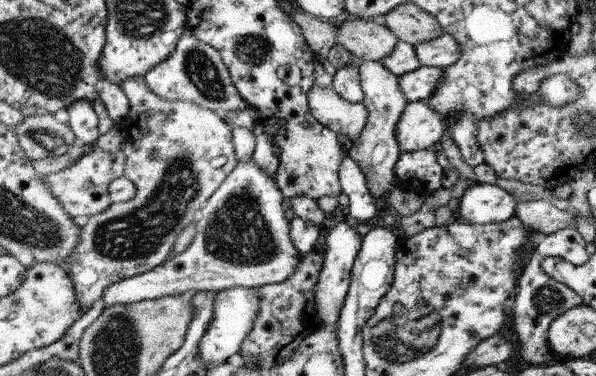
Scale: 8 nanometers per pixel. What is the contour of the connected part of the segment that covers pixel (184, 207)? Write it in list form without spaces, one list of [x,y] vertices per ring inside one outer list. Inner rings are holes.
[[[146,77],[127,79],[127,83],[123,83],[123,87],[127,95],[130,96],[132,103],[130,117],[121,124],[127,139],[127,144],[124,147],[124,151],[128,157],[126,176],[135,181],[137,187],[139,187],[139,195],[137,195],[133,201],[128,201],[127,203],[114,203],[106,212],[91,216],[89,222],[82,227],[82,242],[79,243],[75,254],[72,254],[71,259],[68,261],[71,264],[70,274],[77,286],[79,303],[81,303],[83,315],[87,315],[87,313],[95,307],[95,303],[101,301],[107,289],[113,286],[114,283],[125,282],[126,279],[149,273],[149,271],[157,269],[157,267],[162,266],[169,260],[174,253],[175,244],[178,242],[178,239],[182,237],[183,231],[185,231],[191,223],[195,223],[195,219],[199,218],[200,210],[206,206],[206,202],[209,201],[211,195],[213,195],[215,191],[218,190],[218,187],[222,185],[223,181],[226,181],[229,175],[233,173],[233,169],[235,169],[235,166],[238,164],[237,152],[233,149],[234,143],[231,143],[231,129],[229,129],[229,125],[227,125],[226,120],[224,120],[220,114],[209,111],[207,108],[199,107],[198,103],[191,103],[191,101],[171,101],[163,99],[161,95],[157,95],[157,93],[151,89],[150,83],[147,83]]]

